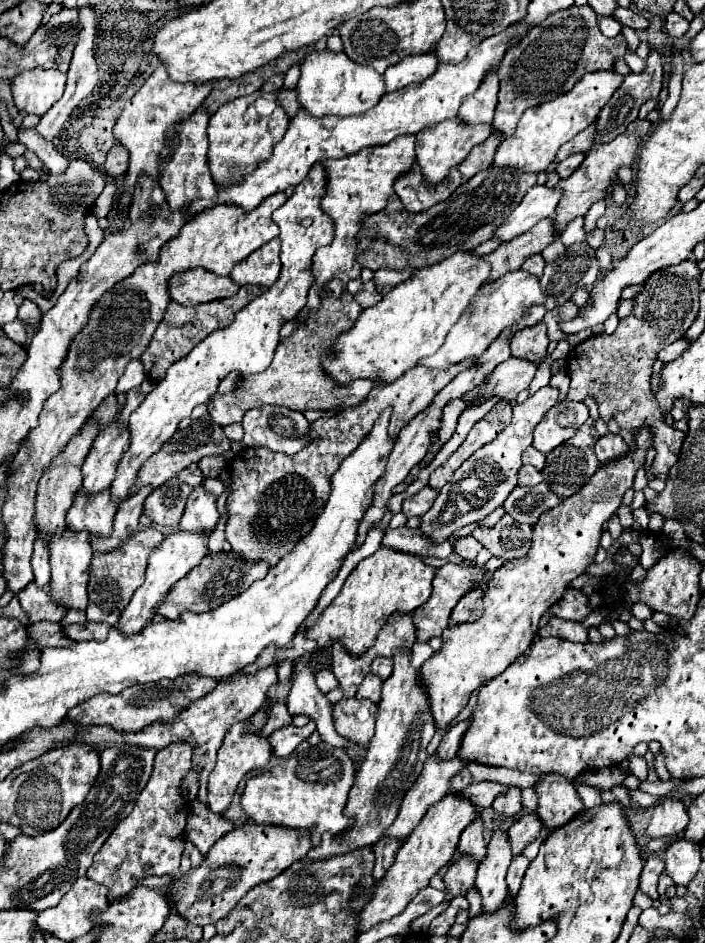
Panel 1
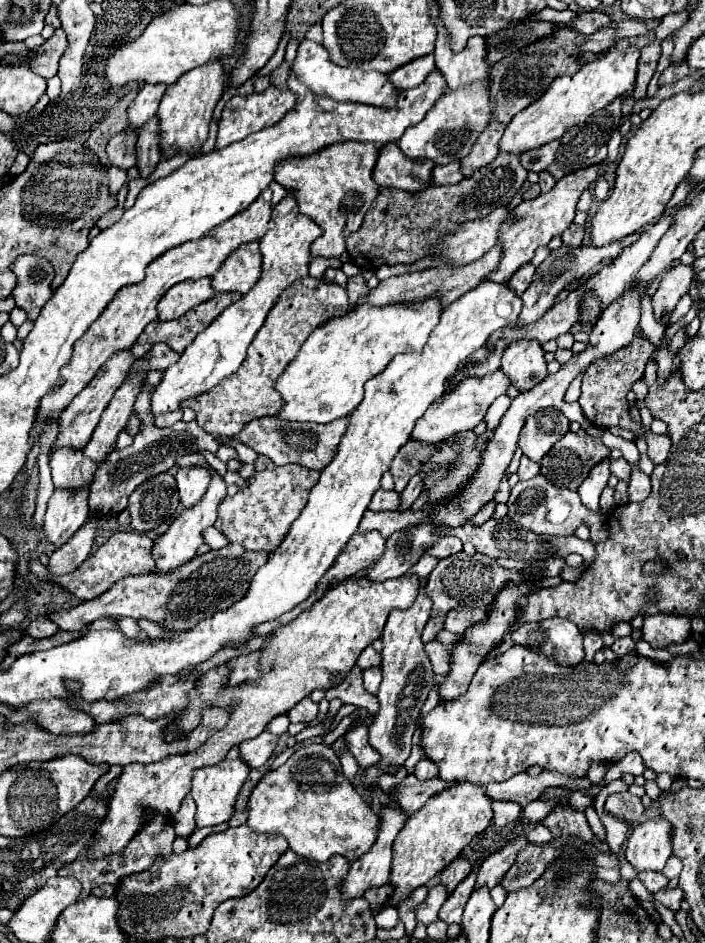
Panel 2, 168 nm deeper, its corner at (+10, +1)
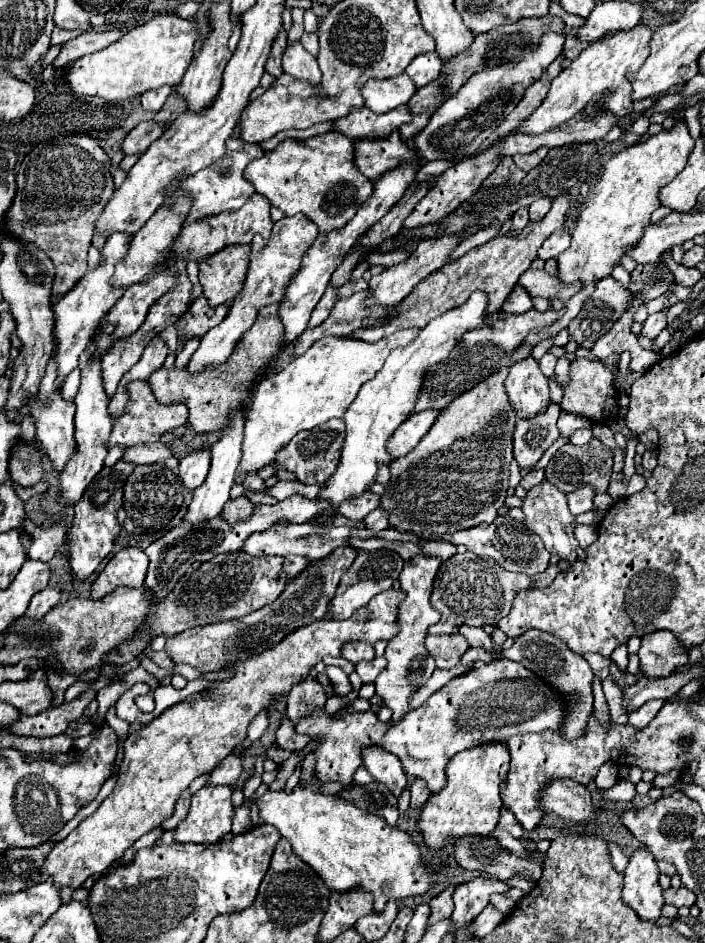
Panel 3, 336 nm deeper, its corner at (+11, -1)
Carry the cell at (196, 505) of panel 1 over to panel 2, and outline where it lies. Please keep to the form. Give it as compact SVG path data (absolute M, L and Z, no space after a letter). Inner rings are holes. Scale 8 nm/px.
M191 466L191 468L179 468L177 476L177 490L179 490L179 498L181 504L185 508L191 508L199 502L199 498L203 498L209 480L211 480L211 472L209 466Z

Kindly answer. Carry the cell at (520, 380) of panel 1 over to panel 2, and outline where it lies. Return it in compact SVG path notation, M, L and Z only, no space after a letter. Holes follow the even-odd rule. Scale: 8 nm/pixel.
M499 370L495 374L489 374L489 376L481 378L481 380L467 378L467 380L459 382L453 390L445 392L443 398L439 398L439 402L435 402L435 406L431 406L431 410L427 410L427 414L423 414L423 418L419 418L419 422L415 424L415 430L411 432L411 438L419 440L419 442L435 444L435 442L445 440L453 434L475 428L479 422L483 422L483 416L485 416L489 404L497 396L505 394L507 388L509 388L509 380Z

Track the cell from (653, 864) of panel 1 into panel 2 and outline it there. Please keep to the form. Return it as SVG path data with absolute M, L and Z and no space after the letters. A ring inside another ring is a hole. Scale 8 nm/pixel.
M643 872L639 878L641 878L641 882L645 884L645 888L649 892L657 892L657 890L661 890L661 888L665 888L669 884L669 880L663 874L659 874L659 872L655 872L655 874L653 872L649 872L649 874Z

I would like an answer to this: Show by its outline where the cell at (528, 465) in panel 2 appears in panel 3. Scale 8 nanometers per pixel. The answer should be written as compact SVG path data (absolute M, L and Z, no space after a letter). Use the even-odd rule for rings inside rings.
M532 470L532 472L528 472L522 480L520 480L520 486L524 488L524 490L530 490L534 484L540 484L544 480L544 470Z

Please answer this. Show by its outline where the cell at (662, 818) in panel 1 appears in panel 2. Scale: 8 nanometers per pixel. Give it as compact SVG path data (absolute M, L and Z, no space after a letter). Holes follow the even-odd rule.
M655 816L653 820L639 824L633 828L625 860L635 868L635 872L661 872L667 858L671 856L671 826L663 822L661 816Z

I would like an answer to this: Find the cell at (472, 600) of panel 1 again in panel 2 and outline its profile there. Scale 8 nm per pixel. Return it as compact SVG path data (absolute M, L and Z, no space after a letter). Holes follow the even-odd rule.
M459 606L455 610L451 610L447 614L447 620L445 620L445 630L449 632L455 632L455 634L465 634L465 630L469 630L471 626L479 624L479 622L485 622L487 618L487 612L481 610L481 608L467 608L467 606Z

